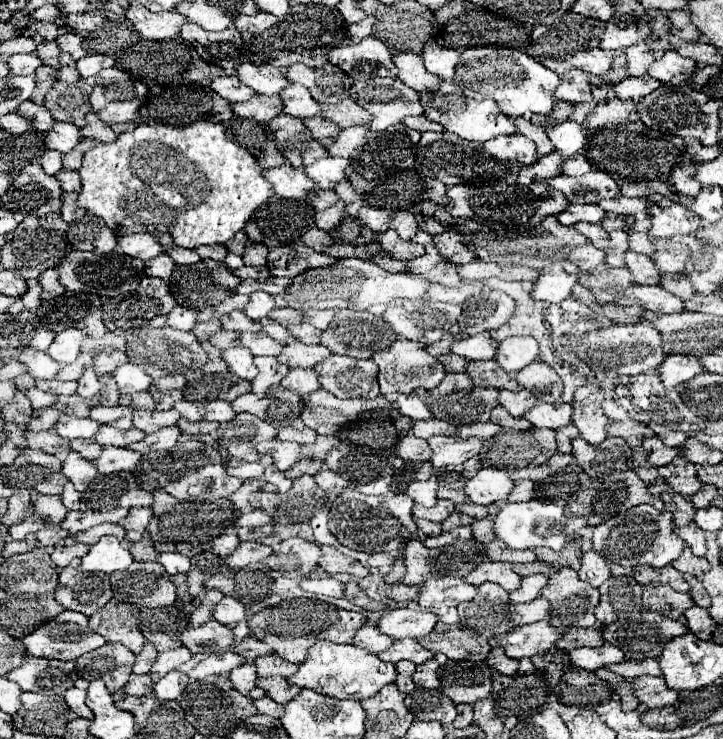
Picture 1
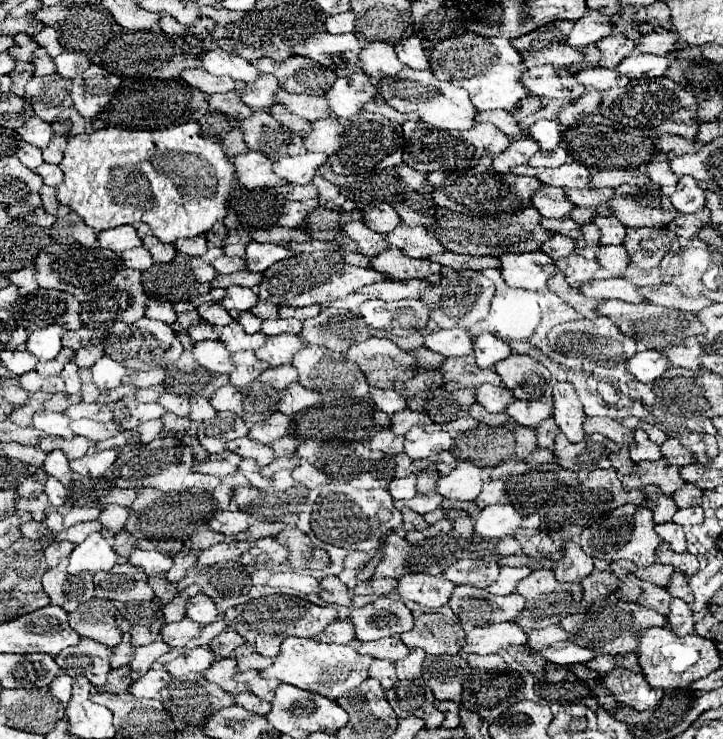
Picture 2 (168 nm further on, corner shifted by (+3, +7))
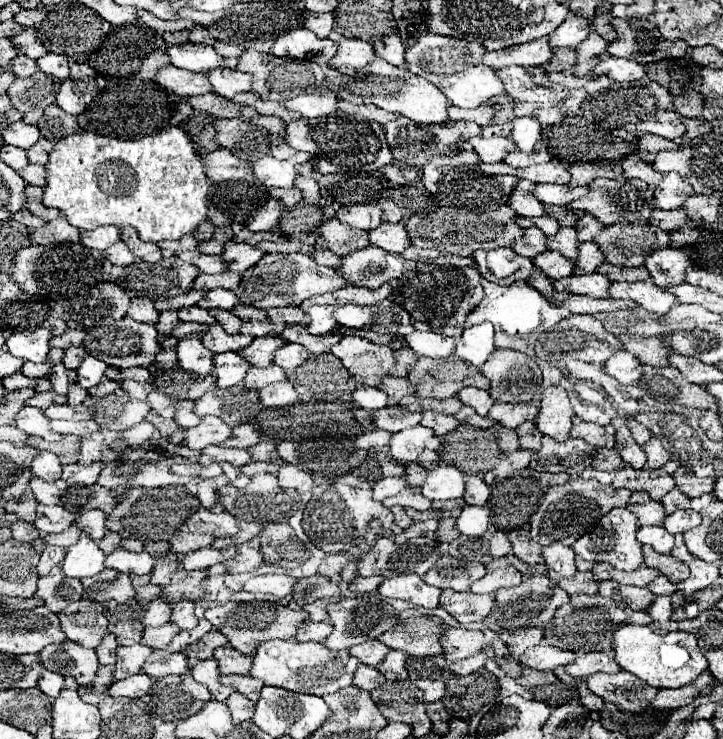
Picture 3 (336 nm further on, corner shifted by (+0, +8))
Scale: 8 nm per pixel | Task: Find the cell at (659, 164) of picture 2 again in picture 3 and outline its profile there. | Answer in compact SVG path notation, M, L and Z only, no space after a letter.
M636 152L630 154L628 158L624 158L624 160L620 162L620 166L624 168L624 174L626 174L628 178L640 178L640 180L646 182L648 186L658 186L658 182L662 182L662 178L664 178L660 172L656 172L656 170L652 168L652 164L640 160L640 158L636 156Z

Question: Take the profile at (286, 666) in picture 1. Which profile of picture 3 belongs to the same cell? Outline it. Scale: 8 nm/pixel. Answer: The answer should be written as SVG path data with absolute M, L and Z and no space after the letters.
M232 646L218 648L214 658L218 660L222 674L246 674L252 668L252 658L250 656L242 656Z

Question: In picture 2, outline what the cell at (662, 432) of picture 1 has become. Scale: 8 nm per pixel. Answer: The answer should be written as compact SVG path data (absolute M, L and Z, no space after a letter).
M639 421L639 427L645 429L645 433L649 435L649 439L651 439L653 443L659 443L659 445L661 445L665 439L669 439L657 425L651 425L651 423L647 423L647 421Z

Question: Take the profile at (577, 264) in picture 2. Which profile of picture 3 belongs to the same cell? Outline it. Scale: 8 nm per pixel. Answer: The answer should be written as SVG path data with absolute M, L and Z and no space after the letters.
M544 252L542 256L534 258L534 264L538 264L540 270L546 272L552 280L560 280L573 274L574 264L570 259L563 257L558 252Z

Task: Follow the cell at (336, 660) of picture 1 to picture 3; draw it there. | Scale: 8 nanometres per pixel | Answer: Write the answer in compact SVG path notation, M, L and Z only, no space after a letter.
M268 640L258 646L254 654L254 666L250 676L260 678L268 686L280 686L292 692L302 694L332 694L340 688L352 684L354 672L358 668L358 660L354 660L346 650L330 650L320 642L298 642L298 640Z

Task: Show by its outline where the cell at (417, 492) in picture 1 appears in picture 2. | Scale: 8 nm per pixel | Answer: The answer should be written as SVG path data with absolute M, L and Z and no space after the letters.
M409 475L409 477L403 477L403 479L393 479L389 485L387 485L387 491L391 493L393 499L411 499L415 497L415 475Z

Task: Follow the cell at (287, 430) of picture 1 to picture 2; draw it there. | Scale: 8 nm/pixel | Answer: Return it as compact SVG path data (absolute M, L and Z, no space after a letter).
M277 411L269 419L265 419L263 423L251 425L249 427L249 439L259 441L259 443L273 443L279 437L289 435L289 431L291 431L291 417Z

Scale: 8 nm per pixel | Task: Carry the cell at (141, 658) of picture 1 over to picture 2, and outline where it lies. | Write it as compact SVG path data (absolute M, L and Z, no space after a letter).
M123 633L123 641L111 649L111 651L113 651L113 655L111 655L111 665L113 665L113 667L129 665L131 655L133 655L133 645L131 645L129 639L131 639L131 637L129 637L127 633Z

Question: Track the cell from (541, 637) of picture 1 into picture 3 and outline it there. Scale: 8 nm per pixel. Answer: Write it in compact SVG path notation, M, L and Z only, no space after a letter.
M448 628L442 640L444 640L444 658L448 662L458 662L486 648L486 636L480 630Z

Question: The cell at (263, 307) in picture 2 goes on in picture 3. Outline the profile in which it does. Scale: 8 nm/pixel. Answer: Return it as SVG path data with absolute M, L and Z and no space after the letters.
M238 304L232 312L234 312L236 316L240 316L244 322L248 322L248 320L268 320L266 310L260 310L260 308L254 308L254 306Z

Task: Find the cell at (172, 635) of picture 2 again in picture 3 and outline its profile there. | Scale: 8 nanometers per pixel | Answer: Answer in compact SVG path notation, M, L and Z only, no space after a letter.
M168 622L164 626L156 626L156 628L146 628L142 644L150 646L150 648L156 648L156 650L166 648L178 632L180 632L180 628L174 622Z

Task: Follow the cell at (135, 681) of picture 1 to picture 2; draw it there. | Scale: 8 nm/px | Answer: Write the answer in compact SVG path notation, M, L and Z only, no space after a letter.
M119 667L119 669L111 669L111 675L107 675L107 681L103 685L103 691L111 691L111 693L123 693L127 691L127 687L131 685L133 677L131 671L127 667Z

